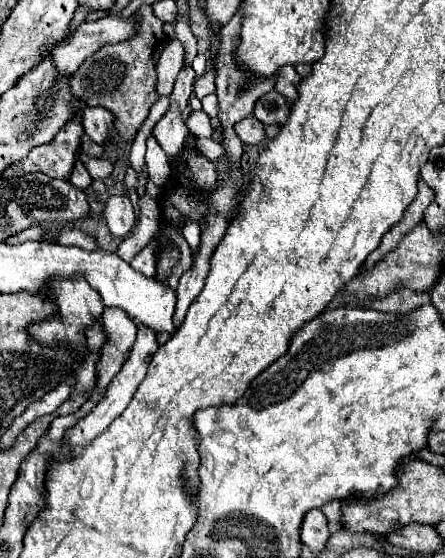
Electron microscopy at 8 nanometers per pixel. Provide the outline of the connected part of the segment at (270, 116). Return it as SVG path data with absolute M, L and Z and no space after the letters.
M271 90L271 92L263 94L257 100L253 116L259 122L263 122L265 126L269 126L269 124L285 124L287 118L289 118L289 104L277 90Z

